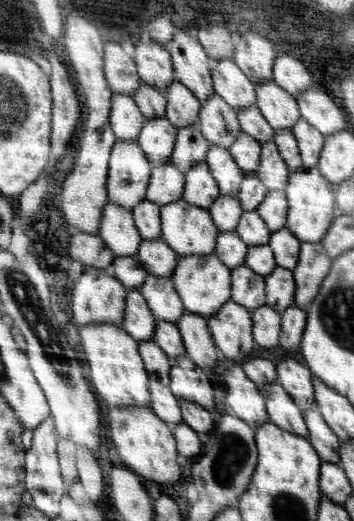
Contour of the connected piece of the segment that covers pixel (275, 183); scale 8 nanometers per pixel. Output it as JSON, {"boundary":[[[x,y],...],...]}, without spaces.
{"boundary":[[[273,140],[262,144],[259,167],[256,173],[267,190],[284,191],[290,171],[287,164],[281,159]]]}

